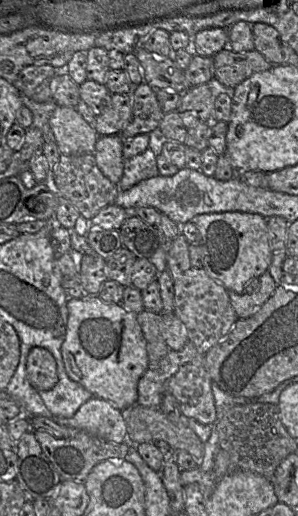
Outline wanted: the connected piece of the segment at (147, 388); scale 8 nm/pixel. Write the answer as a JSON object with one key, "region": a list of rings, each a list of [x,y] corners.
{"region":[[[191,342],[180,351],[170,350],[157,368],[148,368],[138,381],[137,405],[159,408],[165,393],[172,394],[179,403],[183,416],[192,418],[203,425],[214,425],[217,421],[211,379],[205,370],[204,355],[199,353]]]}

